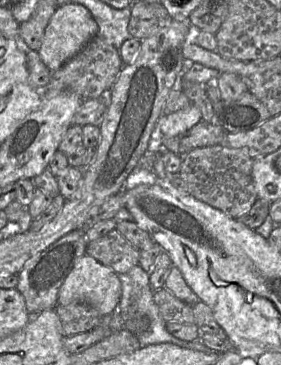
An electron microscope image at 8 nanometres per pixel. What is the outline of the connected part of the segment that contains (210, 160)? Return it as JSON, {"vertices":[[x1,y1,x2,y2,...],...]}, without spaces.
{"vertices":[[215,145,193,149,181,158,179,177,186,182,188,193,196,199,234,219,239,219,249,212,258,200,252,178,254,159,247,152,224,145]]}

